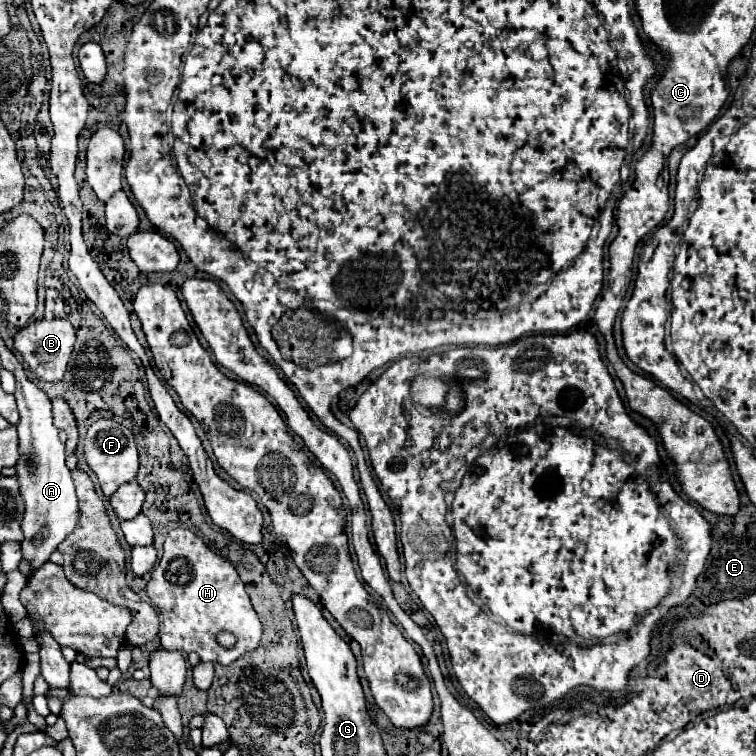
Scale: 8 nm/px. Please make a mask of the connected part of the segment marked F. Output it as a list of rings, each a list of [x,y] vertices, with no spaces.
[[[101,418],[89,426],[83,442],[83,458],[87,466],[95,472],[105,496],[111,496],[121,484],[127,484],[137,476],[139,458],[137,458],[135,438],[129,428],[125,428],[121,422],[113,418]]]

